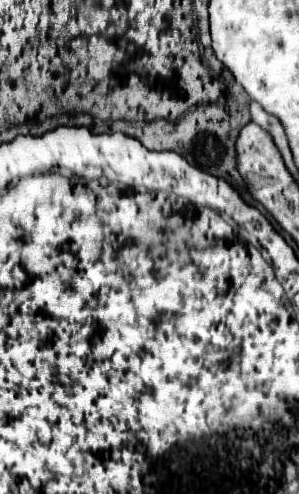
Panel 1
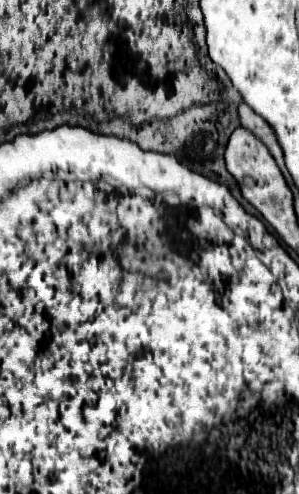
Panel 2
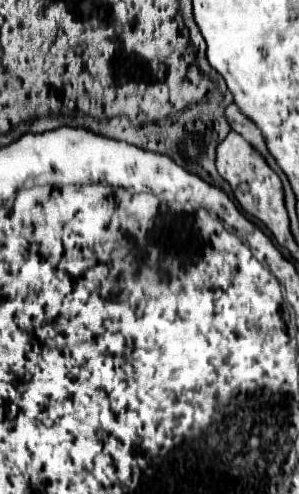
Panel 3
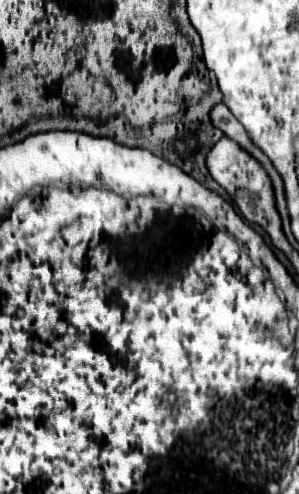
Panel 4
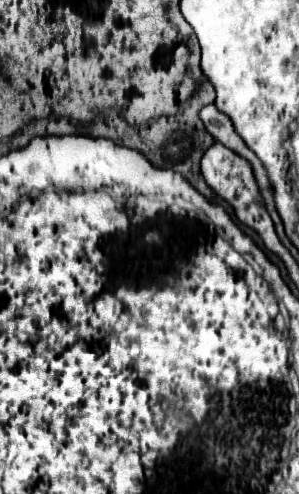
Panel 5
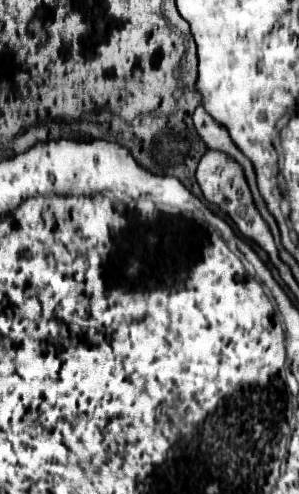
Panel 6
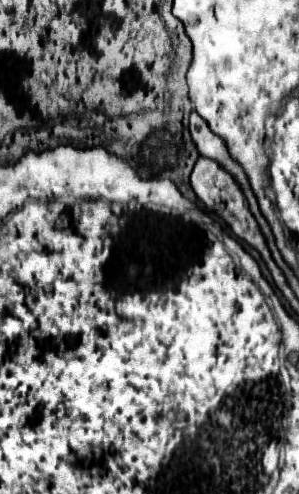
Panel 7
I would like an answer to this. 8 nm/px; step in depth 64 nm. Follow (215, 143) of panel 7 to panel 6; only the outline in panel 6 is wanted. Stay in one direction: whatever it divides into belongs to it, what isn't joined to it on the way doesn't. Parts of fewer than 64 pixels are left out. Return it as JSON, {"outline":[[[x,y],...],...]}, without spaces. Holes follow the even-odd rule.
{"outline":[[[198,106],[196,112],[194,112],[194,124],[196,124],[196,130],[200,132],[202,140],[208,144],[208,148],[216,148],[216,150],[224,150],[228,152],[232,158],[236,158],[236,162],[240,162],[244,166],[244,172],[246,174],[254,174],[254,166],[252,162],[240,152],[240,148],[232,142],[228,130],[220,124],[216,124],[216,120],[212,120],[212,116],[202,108]]]}

